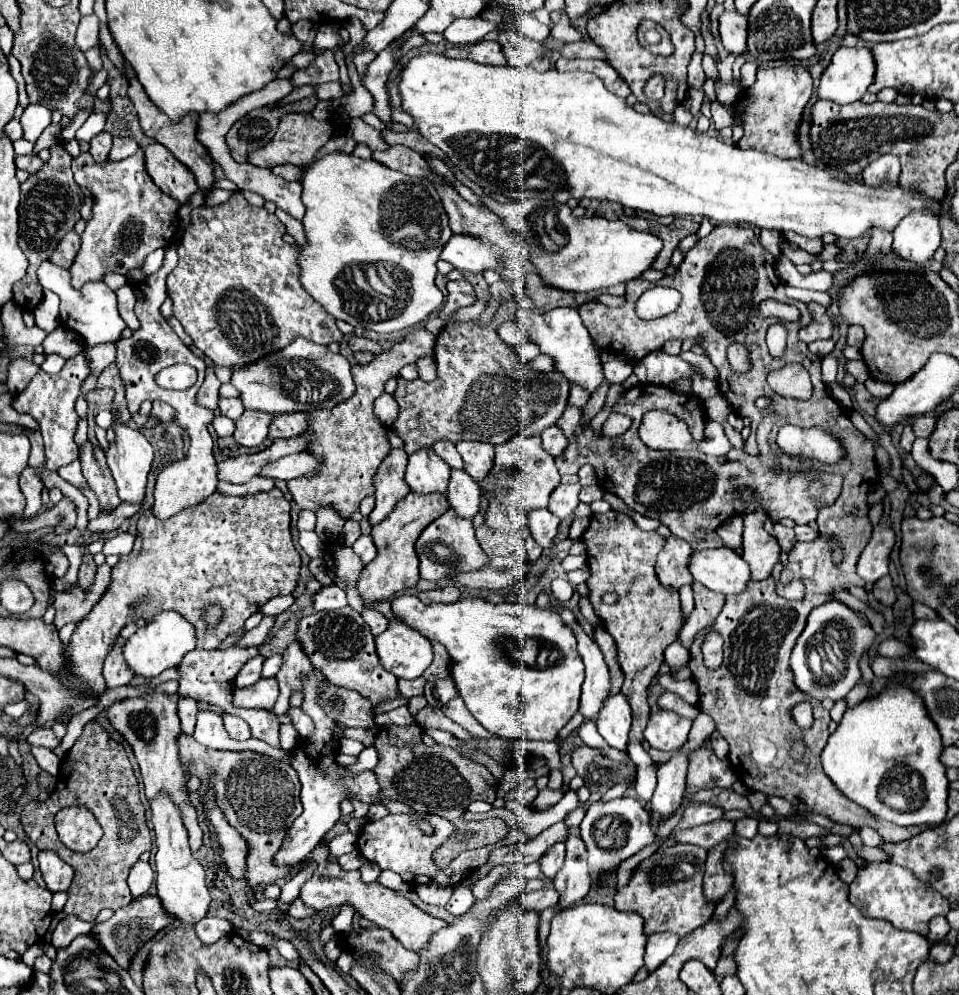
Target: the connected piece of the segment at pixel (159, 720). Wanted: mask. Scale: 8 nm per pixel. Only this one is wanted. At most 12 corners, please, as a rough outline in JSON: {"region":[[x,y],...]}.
{"region":[[177,696],[113,702],[111,726],[133,748],[147,800],[167,794],[193,852],[201,828],[177,754]]}

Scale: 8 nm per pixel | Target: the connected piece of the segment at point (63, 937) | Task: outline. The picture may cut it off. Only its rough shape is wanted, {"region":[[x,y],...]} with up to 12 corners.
{"region":[[69,916],[57,924],[51,944],[57,950],[91,932],[89,922]]}

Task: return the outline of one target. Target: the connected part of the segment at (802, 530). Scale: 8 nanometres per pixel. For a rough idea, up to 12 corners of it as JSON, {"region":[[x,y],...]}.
{"region":[[795,526],[799,542],[811,542],[819,538],[819,532],[811,526]]}

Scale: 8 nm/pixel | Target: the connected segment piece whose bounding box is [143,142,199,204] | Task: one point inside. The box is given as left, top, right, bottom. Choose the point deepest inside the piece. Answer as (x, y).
(166, 171)

